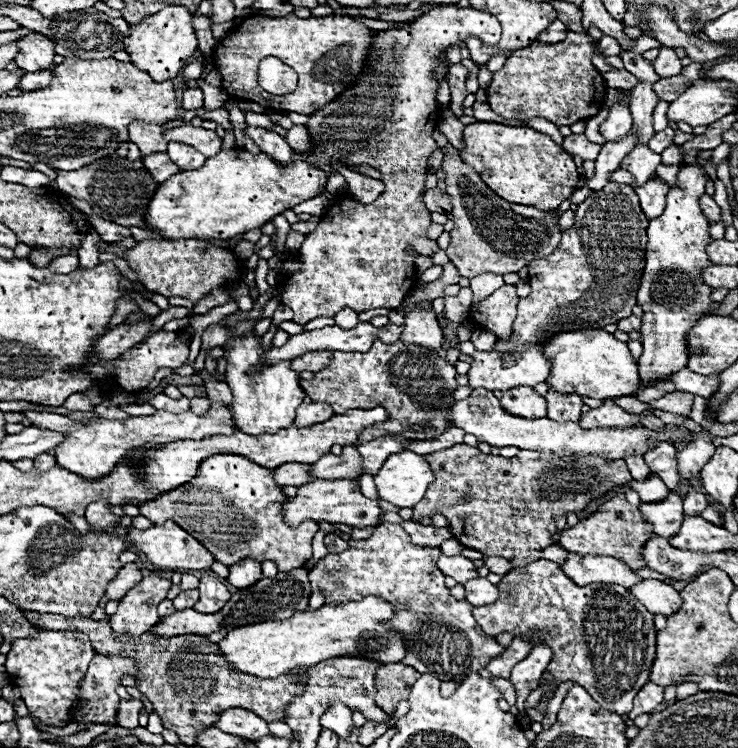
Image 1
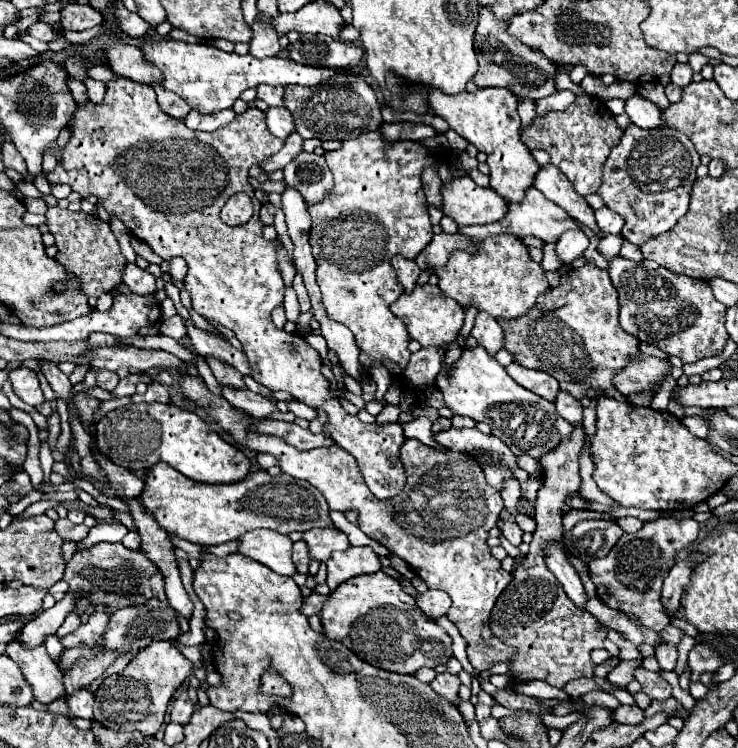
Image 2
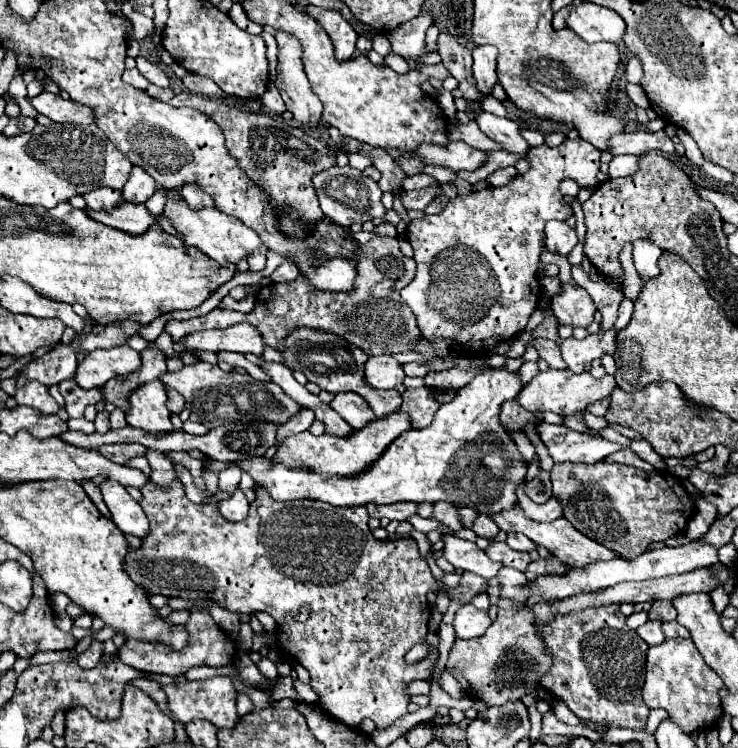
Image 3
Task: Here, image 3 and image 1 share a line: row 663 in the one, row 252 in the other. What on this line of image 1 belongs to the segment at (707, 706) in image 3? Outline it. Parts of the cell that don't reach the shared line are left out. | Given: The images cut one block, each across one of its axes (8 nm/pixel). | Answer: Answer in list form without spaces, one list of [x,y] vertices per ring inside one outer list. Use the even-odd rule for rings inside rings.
[[[682,166],[678,182],[670,188],[666,196],[666,208],[660,216],[652,218],[648,224],[648,244],[646,244],[646,268],[642,284],[638,290],[638,304],[644,308],[642,316],[642,344],[644,352],[638,360],[638,372],[644,382],[658,378],[668,380],[668,376],[688,362],[688,350],[684,332],[688,332],[710,308],[718,302],[710,300],[712,288],[700,278],[702,268],[710,264],[706,256],[706,246],[710,234],[710,222],[704,218],[698,198],[704,194],[706,176],[702,166]]]

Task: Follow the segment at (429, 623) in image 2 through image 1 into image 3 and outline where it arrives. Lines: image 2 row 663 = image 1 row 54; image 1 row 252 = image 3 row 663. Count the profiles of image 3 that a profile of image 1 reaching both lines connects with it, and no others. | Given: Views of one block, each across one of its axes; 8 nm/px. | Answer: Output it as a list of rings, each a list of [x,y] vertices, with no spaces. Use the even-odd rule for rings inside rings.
[[[148,480],[146,486],[142,486],[142,500],[140,506],[148,516],[150,522],[150,532],[142,538],[142,546],[138,550],[130,548],[126,558],[124,558],[124,572],[134,580],[134,584],[138,584],[140,588],[144,588],[146,594],[162,594],[168,598],[184,598],[188,602],[216,602],[218,606],[238,612],[238,614],[254,614],[254,612],[268,612],[272,618],[276,618],[278,626],[276,635],[281,653],[285,657],[292,658],[302,664],[310,676],[312,682],[310,686],[320,694],[320,704],[324,706],[324,710],[328,714],[332,714],[332,718],[336,718],[338,722],[344,722],[346,726],[358,726],[364,718],[374,720],[376,728],[388,728],[390,724],[394,724],[394,720],[398,720],[400,716],[404,716],[408,712],[408,694],[404,692],[406,686],[412,680],[428,680],[432,666],[438,658],[438,654],[430,654],[426,660],[416,662],[416,664],[406,664],[404,656],[406,652],[422,642],[428,634],[428,600],[426,594],[428,592],[440,592],[440,584],[434,580],[426,560],[420,556],[418,546],[412,538],[404,538],[404,540],[394,540],[394,542],[382,542],[376,540],[368,528],[368,512],[366,506],[328,506],[326,502],[320,500],[292,500],[292,502],[278,502],[272,500],[272,496],[268,494],[268,490],[260,486],[255,486],[256,498],[250,504],[250,512],[246,516],[246,520],[242,522],[228,522],[226,518],[222,518],[222,514],[218,512],[218,504],[210,502],[210,504],[192,504],[186,494],[184,494],[184,486],[180,480],[174,480],[168,488],[160,488],[154,482]]]

